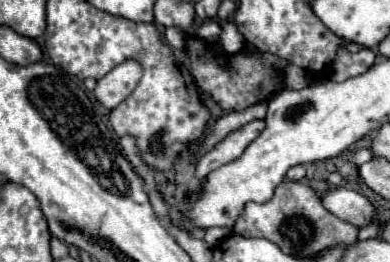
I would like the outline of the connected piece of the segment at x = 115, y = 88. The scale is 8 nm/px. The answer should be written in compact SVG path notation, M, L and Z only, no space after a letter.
M126 59L98 81L94 95L106 109L114 109L134 91L140 77L142 77L140 63L134 59Z

